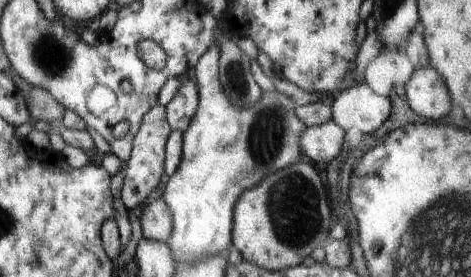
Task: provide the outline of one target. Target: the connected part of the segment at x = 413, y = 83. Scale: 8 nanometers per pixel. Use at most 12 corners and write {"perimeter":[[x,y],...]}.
{"perimeter":[[429,65],[405,85],[419,117],[437,121],[451,109],[443,77]]}

